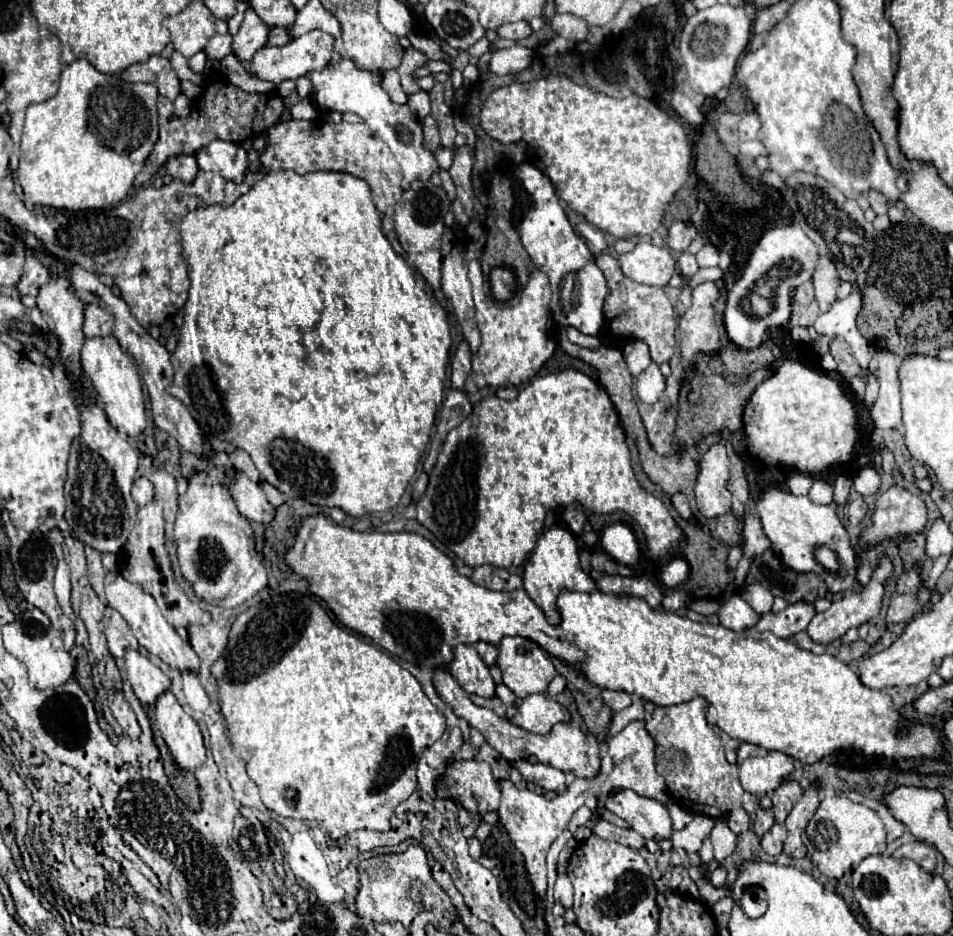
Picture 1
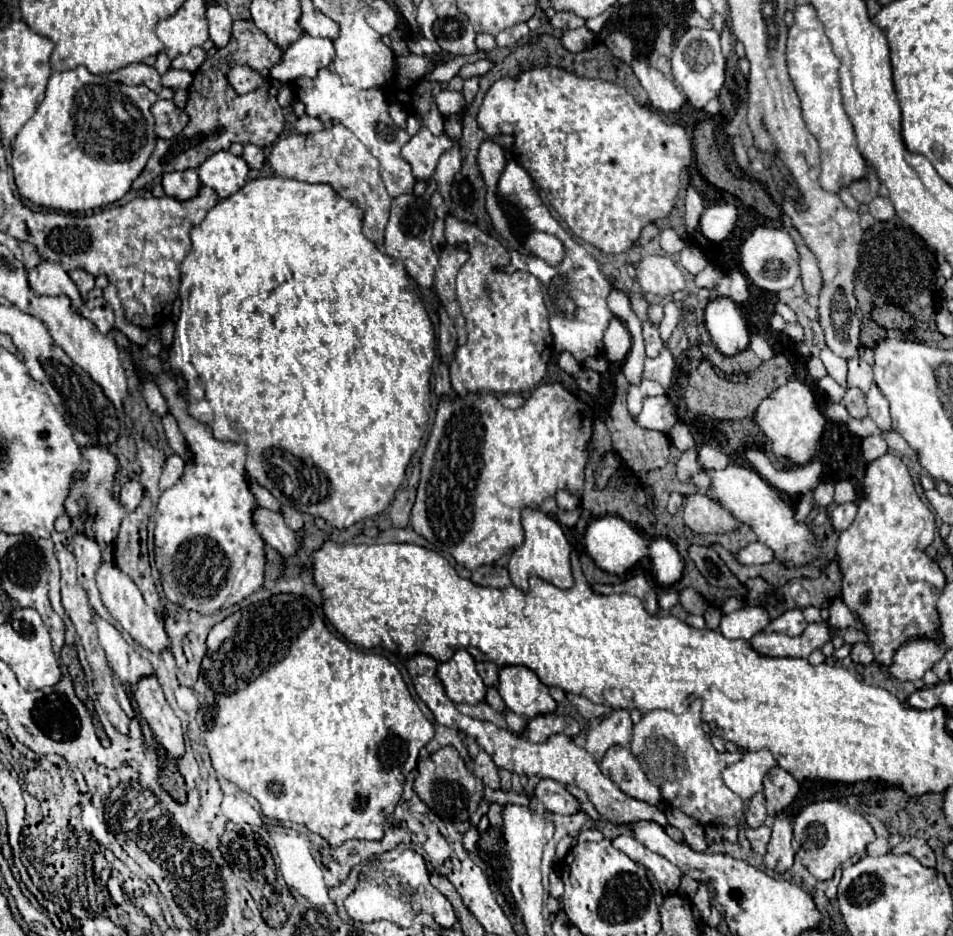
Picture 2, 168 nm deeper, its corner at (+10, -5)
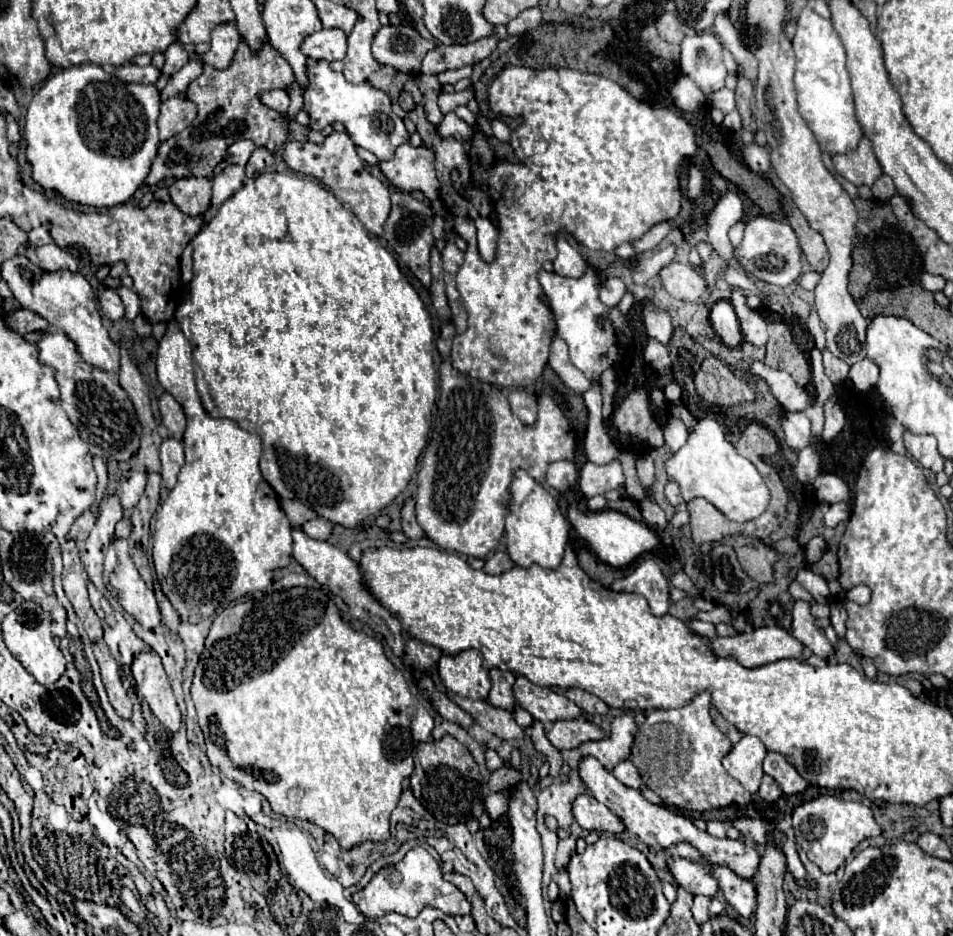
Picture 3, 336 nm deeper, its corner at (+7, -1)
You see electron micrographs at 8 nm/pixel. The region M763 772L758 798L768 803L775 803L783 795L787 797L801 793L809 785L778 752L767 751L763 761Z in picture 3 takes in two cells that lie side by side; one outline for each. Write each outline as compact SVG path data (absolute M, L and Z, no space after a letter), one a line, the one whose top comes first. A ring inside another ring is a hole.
M767 751L763 761L763 772L776 780L786 797L803 792L809 785L778 752Z
M764 773L758 789L758 796L761 801L775 803L775 801L778 801L778 799L783 796L783 793L780 785L776 783L776 780L773 780L772 776Z

